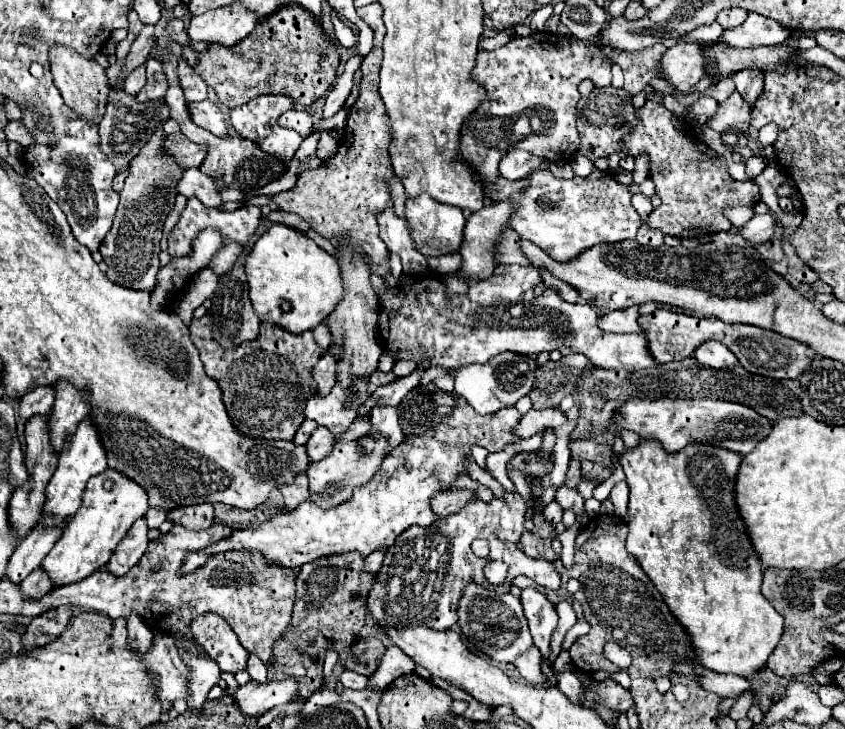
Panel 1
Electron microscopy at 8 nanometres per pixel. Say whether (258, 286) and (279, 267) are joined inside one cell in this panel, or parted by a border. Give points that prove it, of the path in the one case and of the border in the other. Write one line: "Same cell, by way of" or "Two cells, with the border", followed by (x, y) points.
Same cell, by way of (264, 279), (264, 267)

